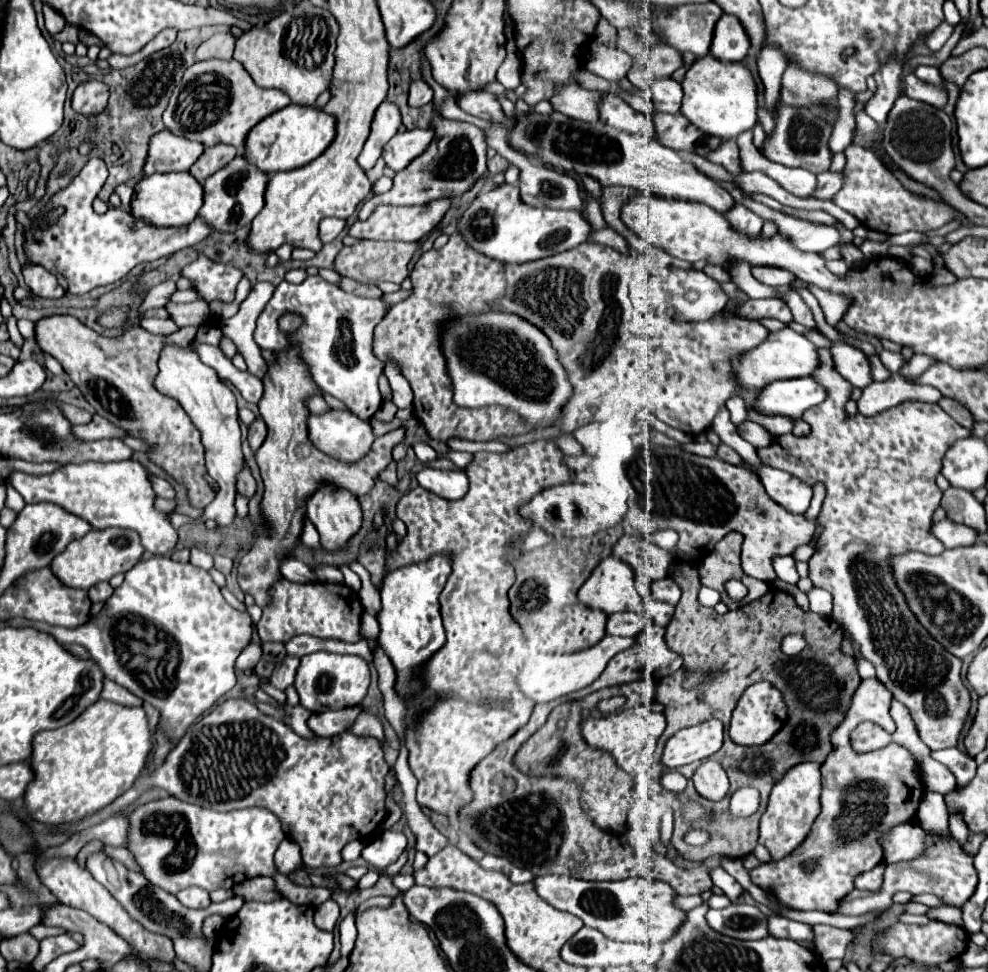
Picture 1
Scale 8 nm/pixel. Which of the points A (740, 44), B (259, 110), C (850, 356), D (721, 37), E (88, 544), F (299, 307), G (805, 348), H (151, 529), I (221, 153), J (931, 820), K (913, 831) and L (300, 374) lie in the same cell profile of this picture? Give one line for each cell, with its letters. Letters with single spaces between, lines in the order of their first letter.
A D
B
C
E
F
G
H
I
J
K
L

